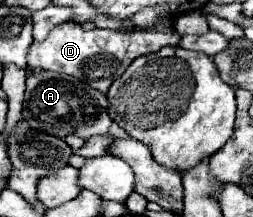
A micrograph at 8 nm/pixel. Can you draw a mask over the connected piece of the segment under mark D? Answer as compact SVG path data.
M76 23L56 25L42 43L32 43L28 51L28 69L44 69L72 75L100 93L106 93L114 79L118 79L126 67L140 55L148 55L166 45L176 45L178 33L164 31L112 31L112 29L92 29L84 31Z

